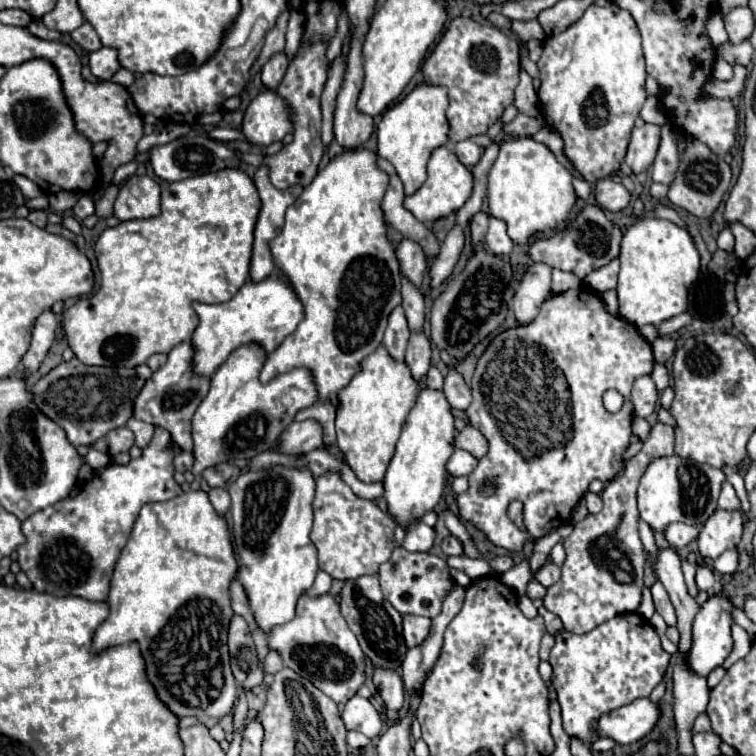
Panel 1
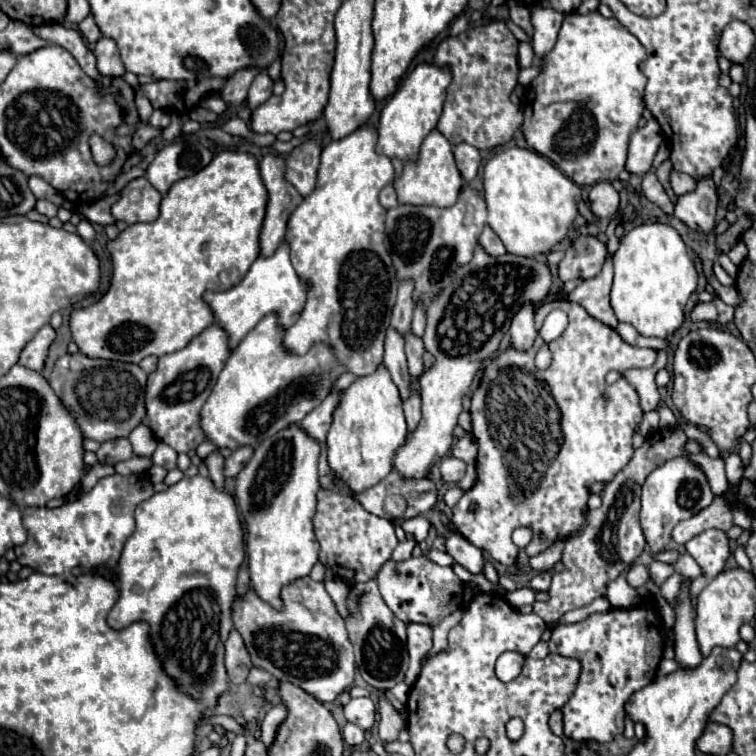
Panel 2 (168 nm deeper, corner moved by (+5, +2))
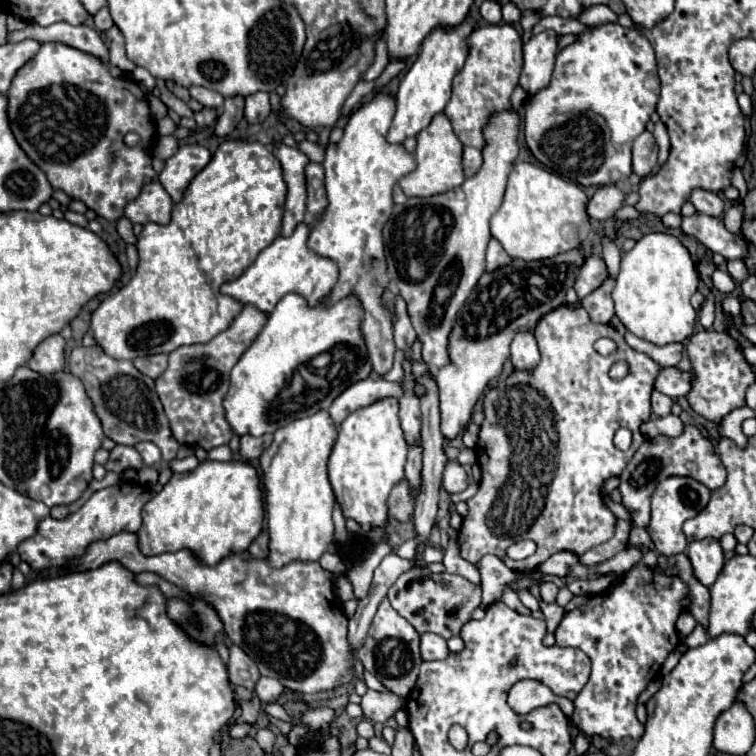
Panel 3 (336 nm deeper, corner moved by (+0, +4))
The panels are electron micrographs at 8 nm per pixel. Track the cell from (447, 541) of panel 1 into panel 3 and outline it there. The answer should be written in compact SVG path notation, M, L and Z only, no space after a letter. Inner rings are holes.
M484 555L476 563L482 575L482 607L488 607L500 601L502 589L516 581L516 573L504 565L504 561L496 555Z

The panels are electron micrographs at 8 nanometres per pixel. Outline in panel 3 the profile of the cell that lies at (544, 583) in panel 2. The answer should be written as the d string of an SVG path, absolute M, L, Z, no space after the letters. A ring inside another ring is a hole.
M550 581L540 583L540 597L542 597L546 603L554 603L556 593L558 593L558 587L556 587L554 583L550 583Z

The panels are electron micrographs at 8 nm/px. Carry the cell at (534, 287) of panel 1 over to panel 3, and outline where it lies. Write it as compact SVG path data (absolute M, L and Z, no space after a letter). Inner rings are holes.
M532 331L516 333L512 341L512 363L514 369L532 369L540 361L538 343Z

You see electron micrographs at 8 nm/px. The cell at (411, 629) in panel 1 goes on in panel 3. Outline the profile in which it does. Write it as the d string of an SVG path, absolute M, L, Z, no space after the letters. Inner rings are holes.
M422 633L420 635L420 655L424 661L434 661L434 659L444 659L448 655L446 641L436 635L436 633Z

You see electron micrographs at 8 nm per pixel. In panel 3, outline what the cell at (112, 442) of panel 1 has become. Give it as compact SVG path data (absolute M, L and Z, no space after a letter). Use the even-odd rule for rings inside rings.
M116 445L110 451L110 459L108 459L108 463L104 467L106 467L106 471L124 473L130 467L132 469L142 469L144 463L142 463L140 453L134 447L130 447L130 445Z

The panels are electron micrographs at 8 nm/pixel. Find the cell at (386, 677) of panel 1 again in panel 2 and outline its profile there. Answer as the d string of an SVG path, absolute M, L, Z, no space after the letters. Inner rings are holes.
M379 695L379 715L381 715L379 737L383 741L397 741L399 731L405 729L405 723L403 723L401 715L393 709L393 705L385 701L383 695Z

